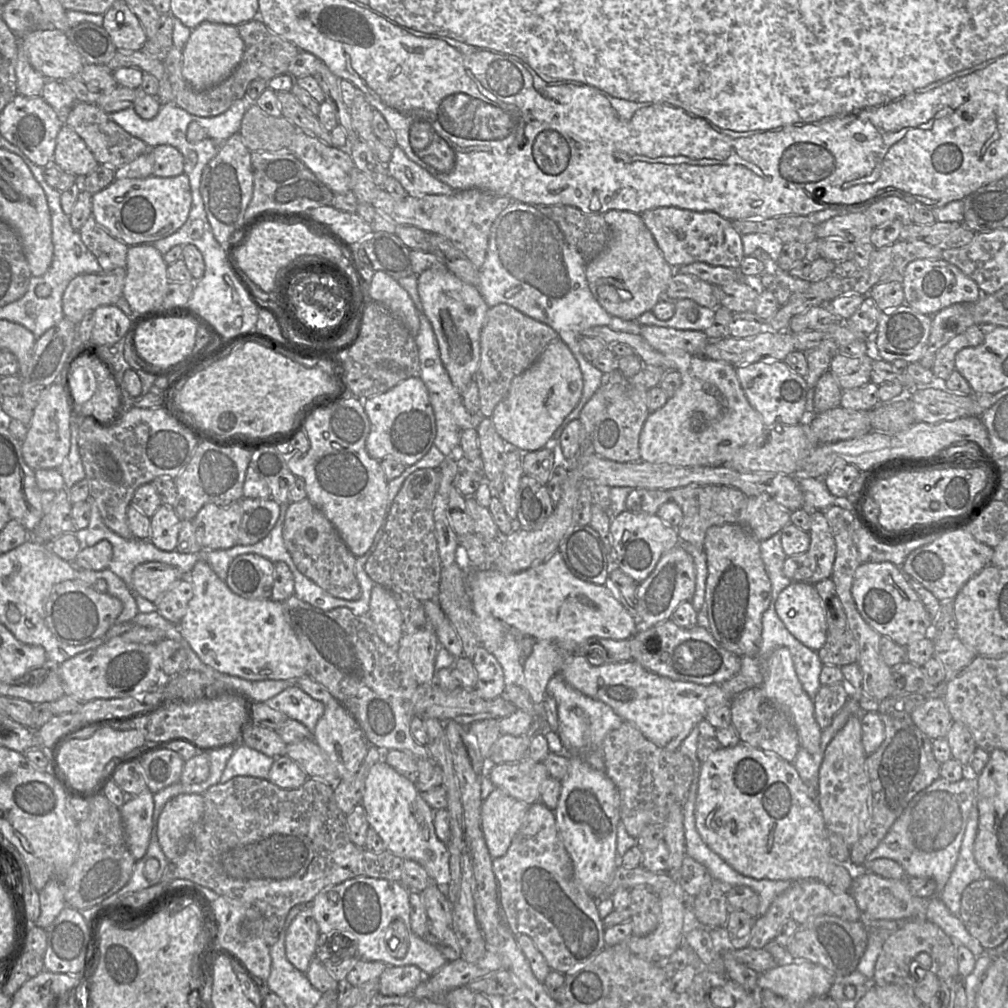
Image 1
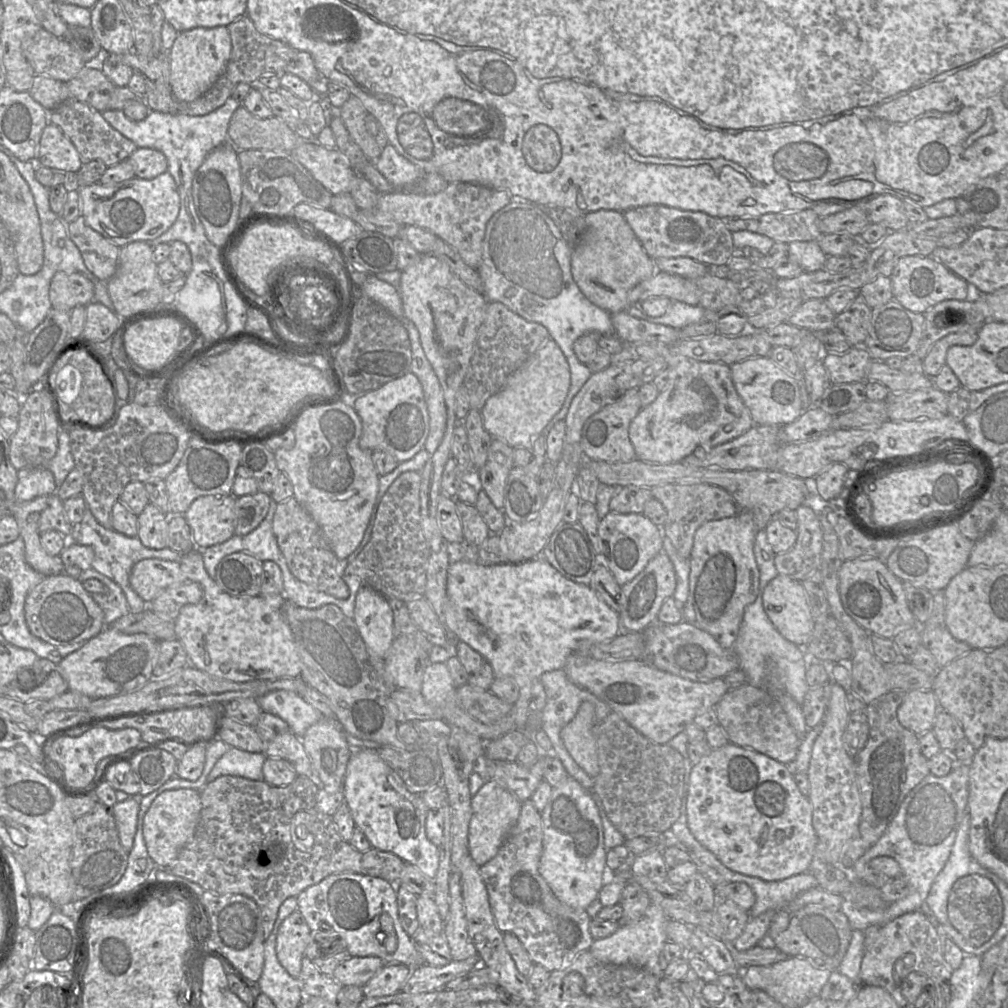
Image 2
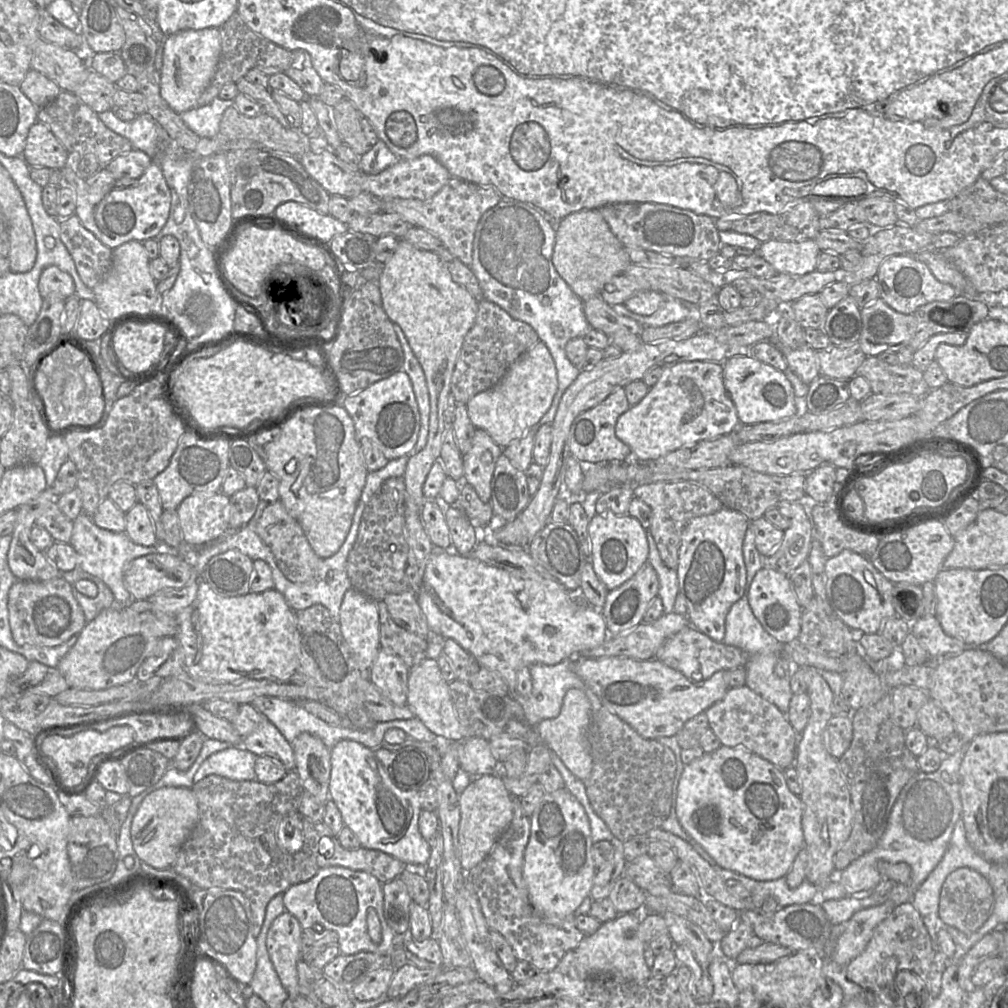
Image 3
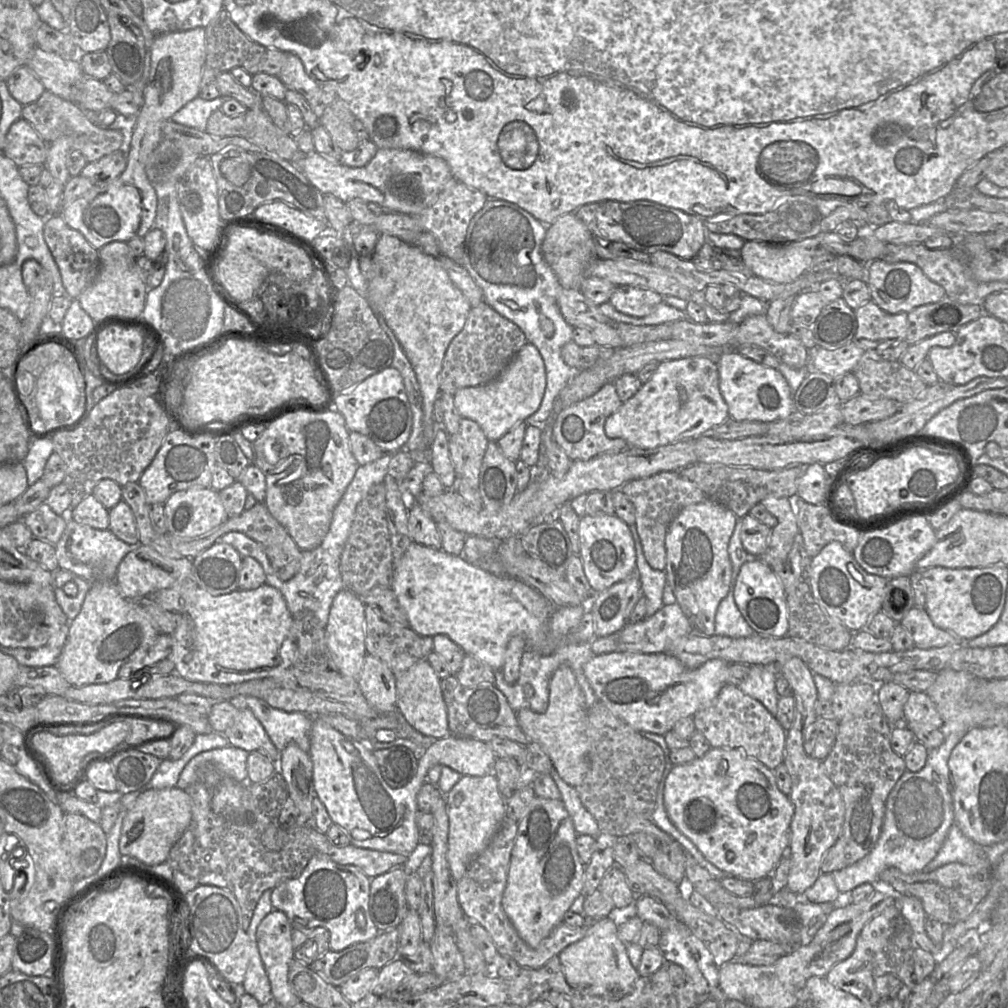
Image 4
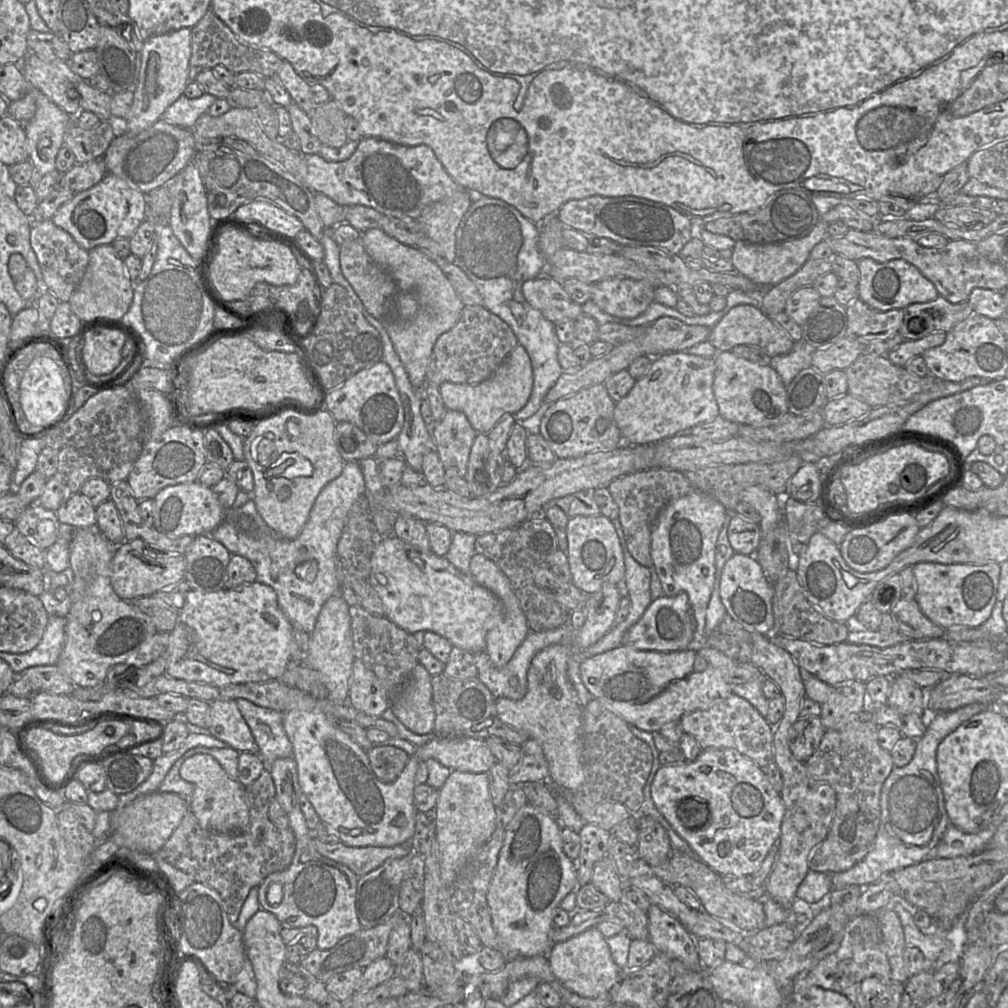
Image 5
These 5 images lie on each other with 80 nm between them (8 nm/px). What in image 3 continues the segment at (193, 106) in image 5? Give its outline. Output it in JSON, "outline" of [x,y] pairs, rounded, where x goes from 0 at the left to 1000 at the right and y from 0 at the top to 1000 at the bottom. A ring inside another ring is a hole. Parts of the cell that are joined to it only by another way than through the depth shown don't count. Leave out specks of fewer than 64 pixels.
{"outline":[[[212,98],[208,103],[192,106],[180,113],[184,124],[201,137],[217,134],[218,120],[223,109],[232,104],[232,99]]]}

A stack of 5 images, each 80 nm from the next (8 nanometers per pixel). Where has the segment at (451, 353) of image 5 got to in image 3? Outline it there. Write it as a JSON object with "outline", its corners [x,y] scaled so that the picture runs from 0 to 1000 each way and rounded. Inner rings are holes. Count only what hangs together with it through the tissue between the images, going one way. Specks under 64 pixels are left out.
{"outline":[[[479,297],[474,302],[470,322],[462,331],[447,375],[447,392],[462,401],[469,393],[492,382],[507,361],[534,340],[528,323],[508,315],[493,302]]]}

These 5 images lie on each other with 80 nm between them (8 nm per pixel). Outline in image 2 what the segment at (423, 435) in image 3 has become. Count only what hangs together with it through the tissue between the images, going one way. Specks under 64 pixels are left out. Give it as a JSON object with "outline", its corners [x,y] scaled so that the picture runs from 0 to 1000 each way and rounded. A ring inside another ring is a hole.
{"outline":[[[404,315],[395,317],[405,328],[409,348],[408,370],[414,373],[419,382],[426,411],[426,432],[417,448],[427,446],[431,450],[438,438],[444,415],[438,385],[422,353],[413,323]]]}

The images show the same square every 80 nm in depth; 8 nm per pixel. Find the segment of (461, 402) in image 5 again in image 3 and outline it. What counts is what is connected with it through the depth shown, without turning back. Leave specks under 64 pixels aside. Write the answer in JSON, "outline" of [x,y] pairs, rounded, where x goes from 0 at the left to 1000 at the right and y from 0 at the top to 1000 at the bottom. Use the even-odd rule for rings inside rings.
{"outline":[[[537,338],[516,352],[489,384],[469,393],[462,401],[464,413],[472,425],[482,428],[498,444],[519,435],[546,405],[553,389],[551,359]]]}

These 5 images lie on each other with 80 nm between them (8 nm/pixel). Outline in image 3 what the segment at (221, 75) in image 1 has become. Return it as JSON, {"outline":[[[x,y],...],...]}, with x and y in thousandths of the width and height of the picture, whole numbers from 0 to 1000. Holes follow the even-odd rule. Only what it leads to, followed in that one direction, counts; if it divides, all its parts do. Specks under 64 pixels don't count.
{"outline":[[[217,28],[183,30],[164,36],[157,43],[161,50],[159,93],[172,110],[181,113],[194,106],[211,78],[219,52]]]}

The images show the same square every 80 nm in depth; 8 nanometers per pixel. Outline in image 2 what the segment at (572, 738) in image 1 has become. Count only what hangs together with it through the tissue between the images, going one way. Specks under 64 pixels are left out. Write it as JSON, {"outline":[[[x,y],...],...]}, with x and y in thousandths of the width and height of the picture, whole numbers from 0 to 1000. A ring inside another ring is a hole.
{"outline":[[[560,664],[541,667],[534,675],[538,679],[542,688],[542,699],[537,706],[537,724],[545,730],[550,742],[550,747],[557,754],[563,770],[573,775],[580,783],[586,784],[589,772],[591,771],[584,770],[573,760],[563,745],[557,733],[556,726],[557,723],[570,711],[575,699],[578,696],[584,696],[588,699],[591,716],[598,715],[607,706],[607,704],[600,696],[592,692],[589,688],[569,679],[562,671]]]}

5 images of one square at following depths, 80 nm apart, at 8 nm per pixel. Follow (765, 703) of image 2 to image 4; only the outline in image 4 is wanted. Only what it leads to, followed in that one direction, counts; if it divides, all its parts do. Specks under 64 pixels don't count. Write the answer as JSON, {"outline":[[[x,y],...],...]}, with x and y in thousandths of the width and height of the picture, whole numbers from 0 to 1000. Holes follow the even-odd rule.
{"outline":[[[719,680],[701,702],[688,709],[688,714],[690,725],[699,730],[706,742],[737,743],[764,764],[777,756],[781,724],[757,698],[730,681]]]}

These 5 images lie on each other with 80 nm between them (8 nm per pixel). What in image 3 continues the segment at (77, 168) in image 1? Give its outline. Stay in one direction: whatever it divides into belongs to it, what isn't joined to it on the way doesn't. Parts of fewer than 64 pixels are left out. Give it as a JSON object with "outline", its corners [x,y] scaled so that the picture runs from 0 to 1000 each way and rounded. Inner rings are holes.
{"outline":[[[36,121],[29,129],[22,157],[30,166],[61,169],[68,153],[45,123]]]}

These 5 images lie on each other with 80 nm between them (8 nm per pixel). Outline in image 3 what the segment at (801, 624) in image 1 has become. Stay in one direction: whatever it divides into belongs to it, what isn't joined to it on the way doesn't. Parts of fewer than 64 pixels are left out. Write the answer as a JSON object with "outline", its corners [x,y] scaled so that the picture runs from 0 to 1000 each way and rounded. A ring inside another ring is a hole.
{"outline":[[[757,563],[744,577],[740,593],[747,609],[765,631],[775,638],[791,635],[795,625],[796,601],[782,570]]]}

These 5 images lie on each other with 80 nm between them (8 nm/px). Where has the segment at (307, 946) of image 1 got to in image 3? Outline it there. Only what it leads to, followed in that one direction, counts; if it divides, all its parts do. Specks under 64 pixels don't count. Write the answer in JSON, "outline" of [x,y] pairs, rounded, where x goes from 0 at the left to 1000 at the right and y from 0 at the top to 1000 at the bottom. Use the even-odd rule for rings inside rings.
{"outline":[[[283,904],[272,912],[264,929],[268,952],[287,989],[297,987],[294,956],[298,951],[299,926],[296,912]]]}

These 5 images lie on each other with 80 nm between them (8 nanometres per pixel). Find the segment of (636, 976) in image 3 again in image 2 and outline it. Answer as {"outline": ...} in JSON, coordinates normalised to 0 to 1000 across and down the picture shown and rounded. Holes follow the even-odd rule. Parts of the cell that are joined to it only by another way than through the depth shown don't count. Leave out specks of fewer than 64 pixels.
{"outline":[[[646,897],[638,911],[633,915],[616,917],[607,928],[601,931],[590,932],[582,944],[597,954],[611,957],[627,957],[657,969],[658,964],[655,961],[654,953],[659,937],[665,934],[661,926],[663,913],[666,912],[660,907],[656,899]]]}

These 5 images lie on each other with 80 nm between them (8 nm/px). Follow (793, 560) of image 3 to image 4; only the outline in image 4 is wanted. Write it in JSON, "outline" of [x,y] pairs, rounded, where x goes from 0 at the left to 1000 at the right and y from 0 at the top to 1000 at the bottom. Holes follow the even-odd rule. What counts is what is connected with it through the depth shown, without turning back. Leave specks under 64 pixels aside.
{"outline":[[[763,492],[755,498],[762,508],[771,514],[771,521],[766,524],[762,546],[754,552],[755,556],[768,563],[776,560],[786,547],[793,524],[787,507],[786,498],[782,494]]]}

